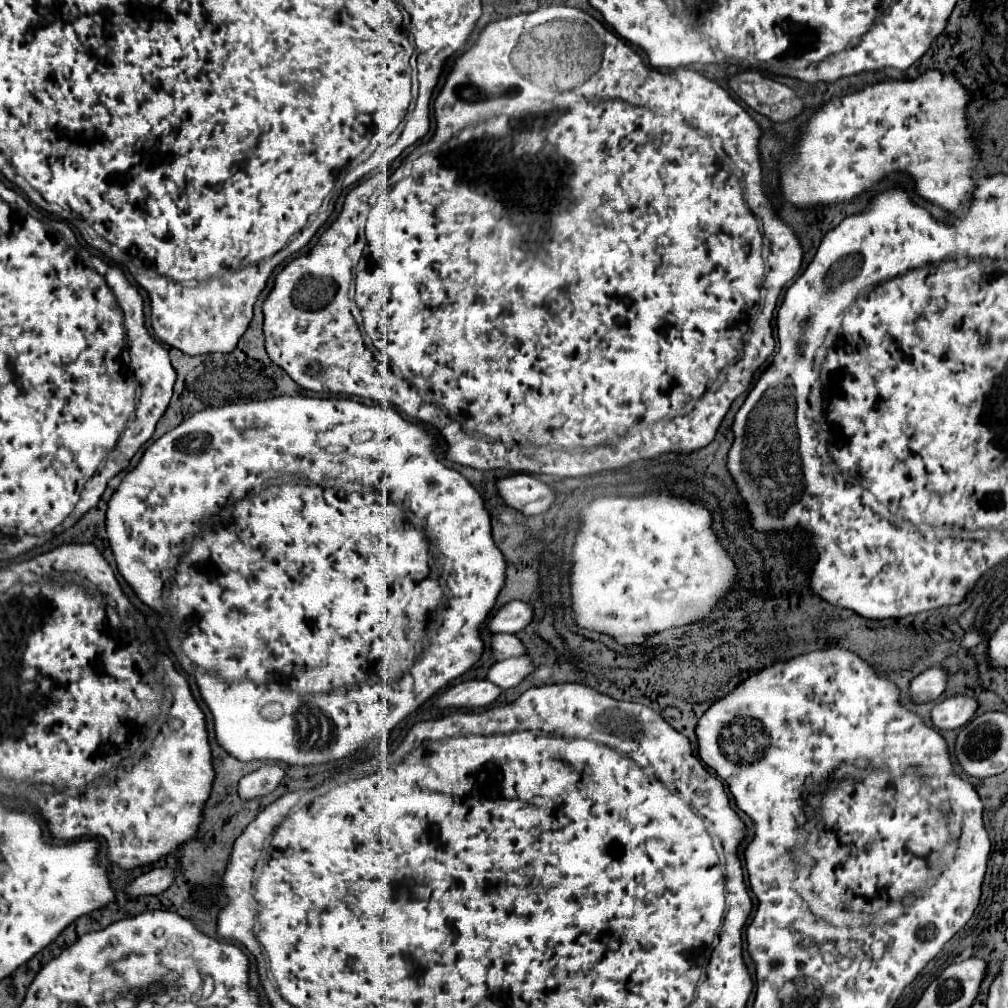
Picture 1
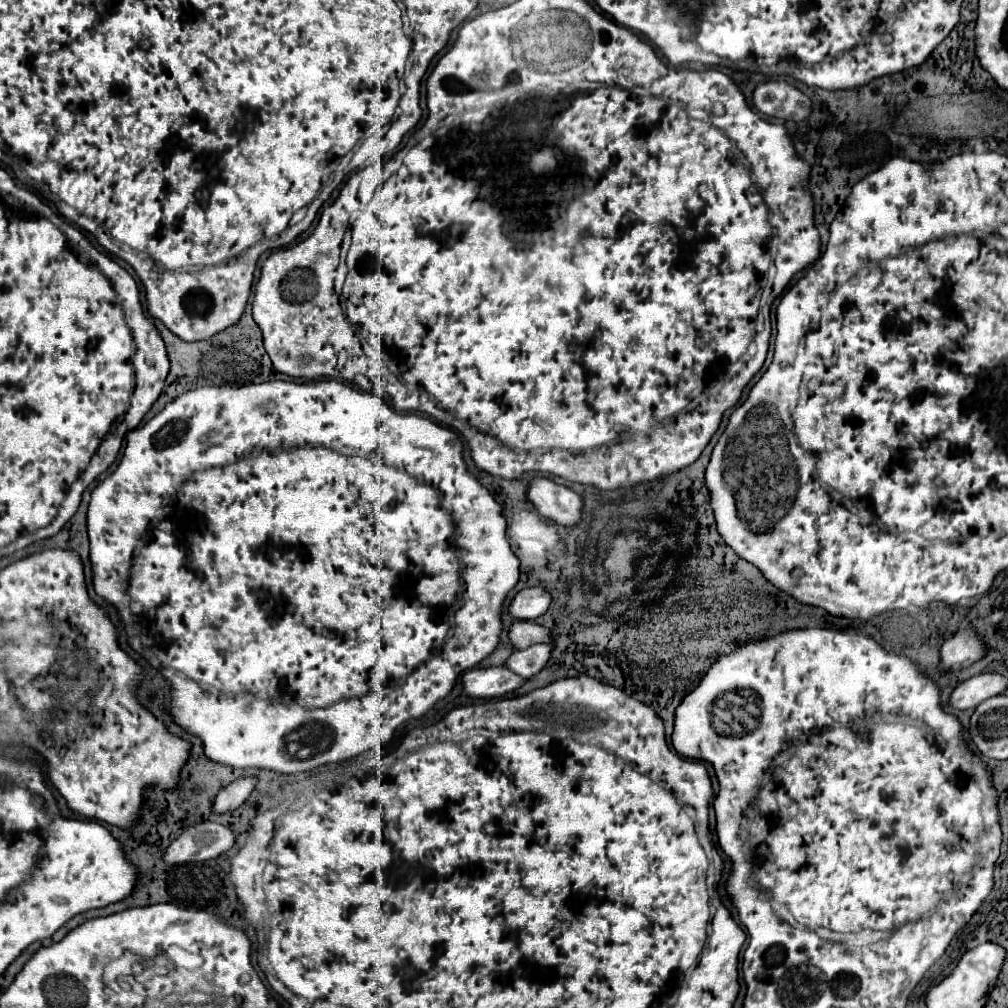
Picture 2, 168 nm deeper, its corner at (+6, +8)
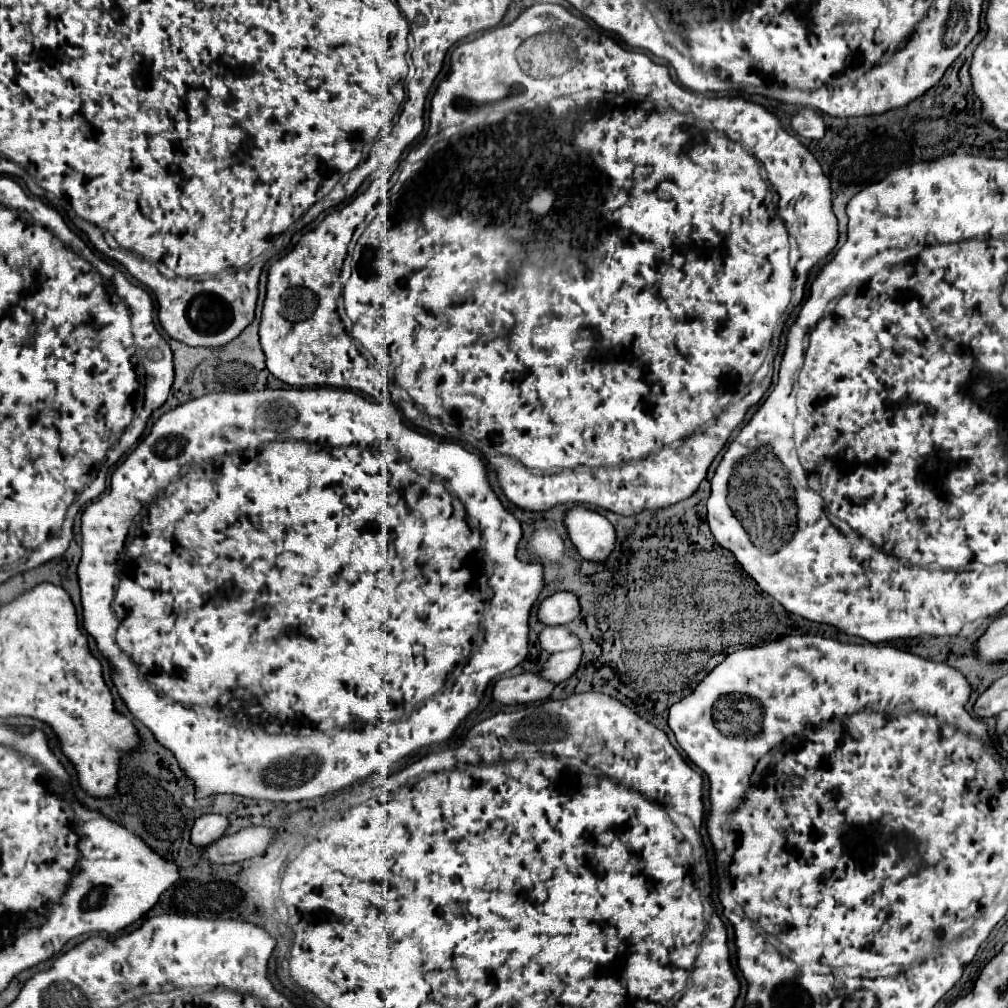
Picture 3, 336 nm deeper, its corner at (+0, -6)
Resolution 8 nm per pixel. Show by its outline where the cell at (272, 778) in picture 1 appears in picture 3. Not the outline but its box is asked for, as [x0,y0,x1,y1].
[192,814,230,846]

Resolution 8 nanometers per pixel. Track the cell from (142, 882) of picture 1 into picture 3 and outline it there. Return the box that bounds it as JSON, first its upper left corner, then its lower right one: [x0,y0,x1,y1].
[204,826,274,864]

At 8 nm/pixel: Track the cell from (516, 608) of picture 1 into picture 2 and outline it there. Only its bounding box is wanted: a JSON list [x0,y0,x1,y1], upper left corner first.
[508,586,552,620]

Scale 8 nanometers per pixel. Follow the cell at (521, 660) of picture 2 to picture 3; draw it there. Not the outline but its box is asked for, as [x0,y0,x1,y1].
[538,648,582,684]

